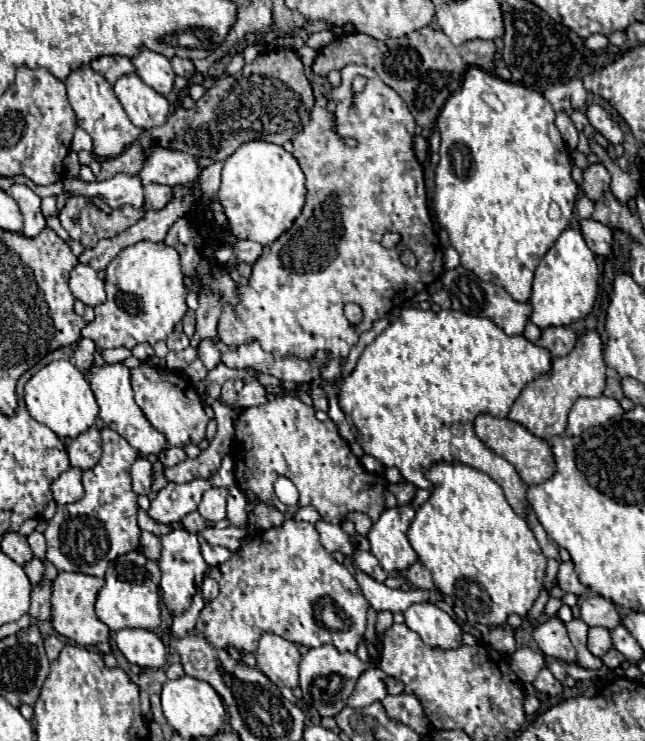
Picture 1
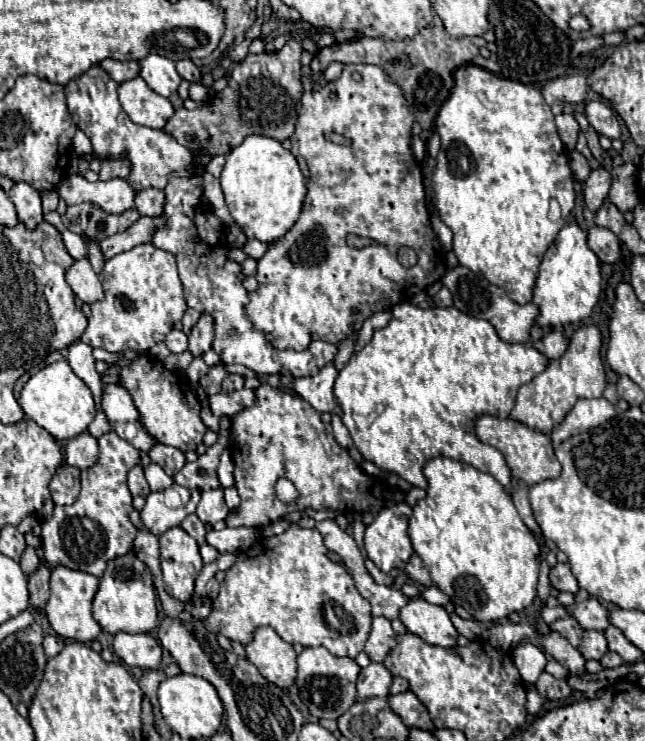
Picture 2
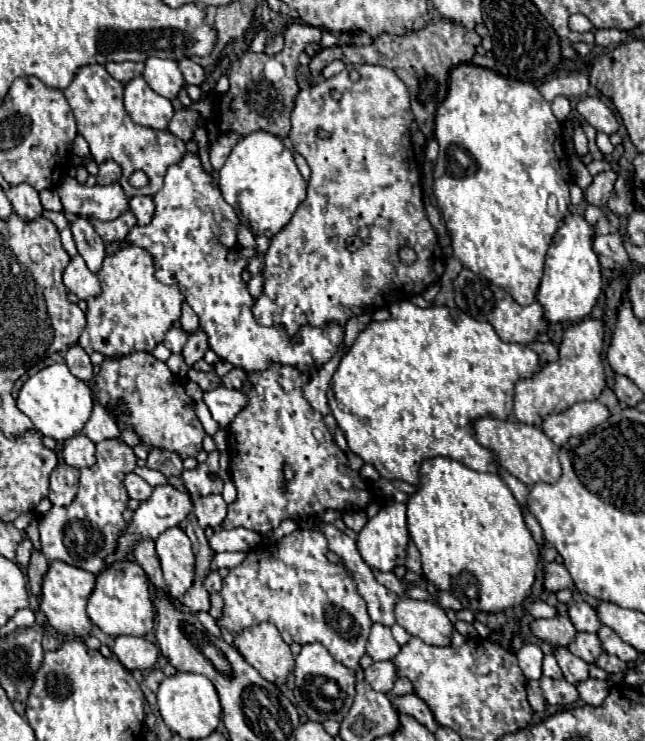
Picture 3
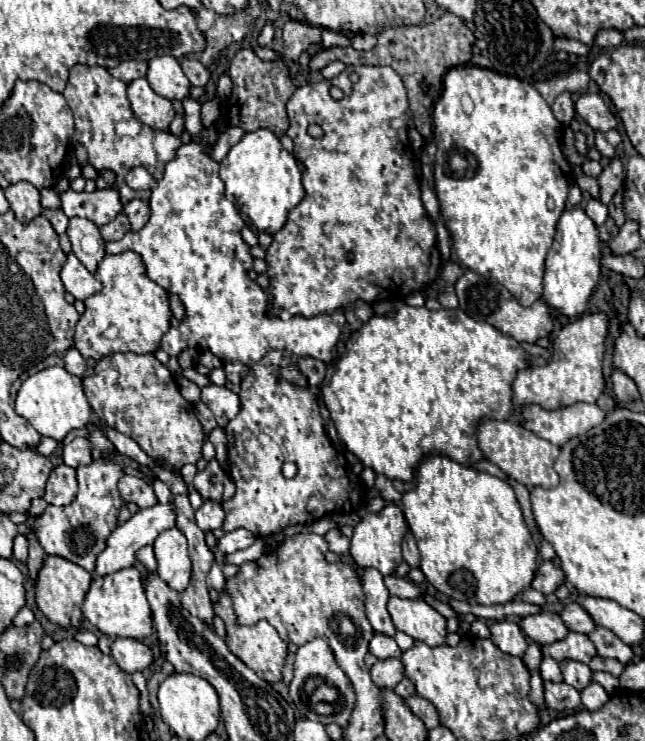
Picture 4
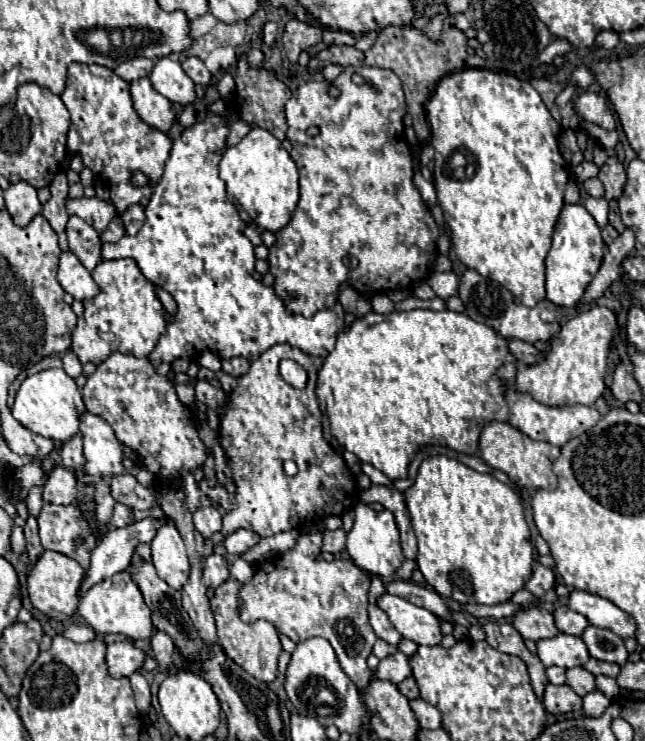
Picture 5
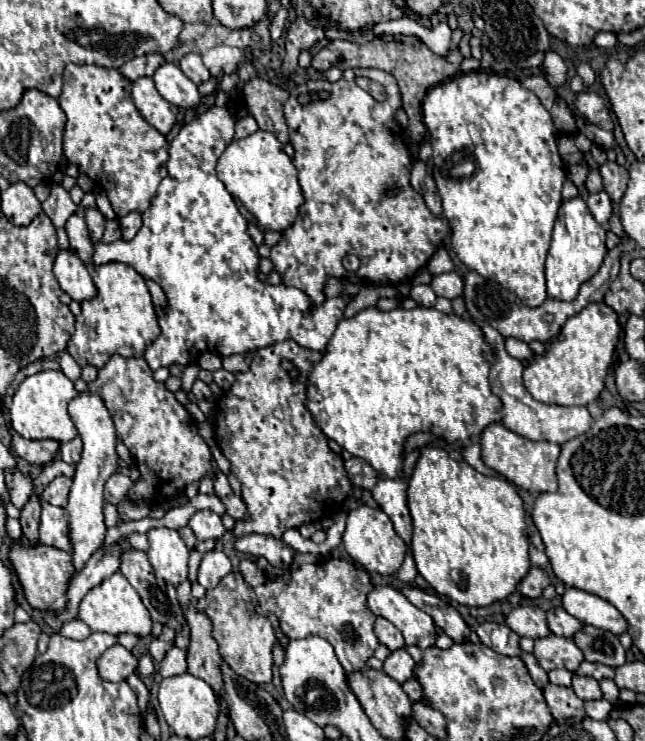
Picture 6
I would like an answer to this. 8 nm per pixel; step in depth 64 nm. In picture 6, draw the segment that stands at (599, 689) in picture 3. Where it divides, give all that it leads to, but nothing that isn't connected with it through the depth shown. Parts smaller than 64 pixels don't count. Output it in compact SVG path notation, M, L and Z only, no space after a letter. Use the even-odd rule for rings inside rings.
M600 698L600 700L586 700L584 702L584 710L586 710L586 714L592 720L604 720L604 718L608 718L608 714L610 714L612 708L614 706L608 700L604 700L604 698Z

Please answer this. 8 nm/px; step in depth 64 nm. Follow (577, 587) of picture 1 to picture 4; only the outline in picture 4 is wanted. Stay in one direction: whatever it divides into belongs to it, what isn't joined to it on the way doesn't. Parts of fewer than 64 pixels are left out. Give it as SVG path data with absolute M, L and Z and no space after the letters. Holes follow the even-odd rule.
M542 562L540 568L538 568L538 574L532 582L532 588L544 592L544 594L550 594L550 592L556 592L562 584L564 584L564 572L562 568L554 566L552 562Z

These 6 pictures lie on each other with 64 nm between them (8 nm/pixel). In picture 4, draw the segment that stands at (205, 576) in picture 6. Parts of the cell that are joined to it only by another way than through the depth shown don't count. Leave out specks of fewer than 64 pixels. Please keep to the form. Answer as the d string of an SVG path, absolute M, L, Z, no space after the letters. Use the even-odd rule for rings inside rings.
M214 562L212 568L210 568L210 572L208 572L208 586L214 588L214 590L218 590L218 592L222 592L224 584L226 584L226 578L222 574L222 564Z

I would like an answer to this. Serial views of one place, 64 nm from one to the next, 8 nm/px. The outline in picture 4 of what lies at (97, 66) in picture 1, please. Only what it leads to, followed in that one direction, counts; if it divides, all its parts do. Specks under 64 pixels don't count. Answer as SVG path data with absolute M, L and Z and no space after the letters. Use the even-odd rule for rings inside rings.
M126 60L126 62L120 62L118 66L110 68L108 72L114 78L118 78L118 80L128 84L128 82L140 78L140 76L146 76L146 70L148 70L148 64L144 60Z

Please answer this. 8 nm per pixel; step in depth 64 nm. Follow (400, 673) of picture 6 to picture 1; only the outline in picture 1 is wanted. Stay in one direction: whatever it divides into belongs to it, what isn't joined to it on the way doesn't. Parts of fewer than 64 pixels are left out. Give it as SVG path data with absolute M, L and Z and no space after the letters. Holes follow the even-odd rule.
M370 666L358 678L358 684L356 684L352 696L348 696L346 706L350 706L350 708L364 708L364 706L368 706L372 702L384 700L384 696L386 696L384 680L386 680L386 674L378 666Z

